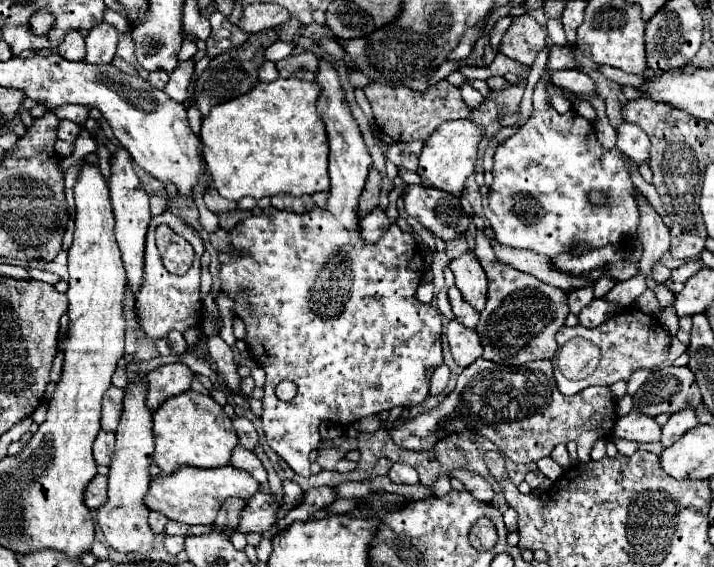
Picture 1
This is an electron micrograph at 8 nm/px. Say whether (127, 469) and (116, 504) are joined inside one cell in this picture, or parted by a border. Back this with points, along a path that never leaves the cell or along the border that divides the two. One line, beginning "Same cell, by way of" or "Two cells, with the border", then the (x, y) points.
Same cell, by way of (116, 485)

